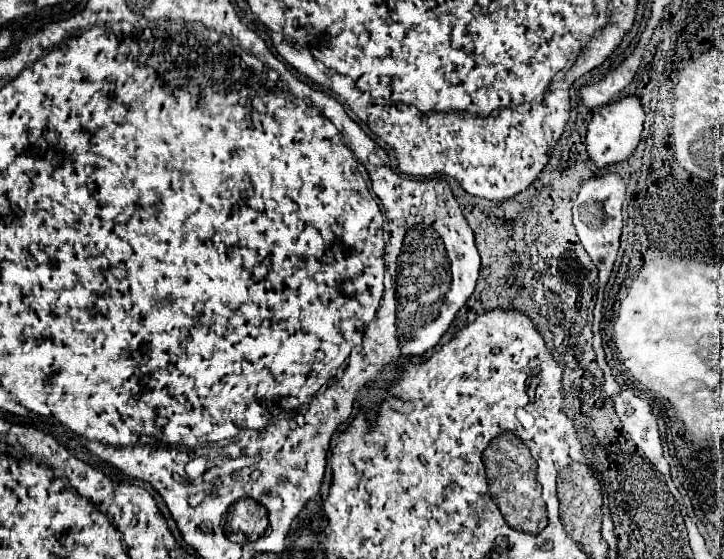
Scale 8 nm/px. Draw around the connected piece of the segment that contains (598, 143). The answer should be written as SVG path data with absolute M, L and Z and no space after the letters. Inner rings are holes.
M623 96L607 106L601 106L591 122L589 122L589 132L587 132L587 152L589 158L599 166L605 168L609 164L615 164L619 160L625 160L631 156L631 152L635 150L635 146L641 140L641 130L643 130L643 120L645 120L645 112L641 106L641 98L639 96Z

